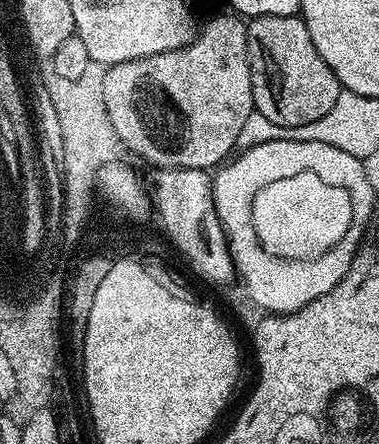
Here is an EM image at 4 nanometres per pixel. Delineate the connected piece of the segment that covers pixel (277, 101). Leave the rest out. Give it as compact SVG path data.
M301 16L251 17L246 27L246 43L254 107L265 118L284 127L300 127L332 111L343 88L332 67L320 59L320 51L316 51L316 43L312 43L312 35L308 35Z

